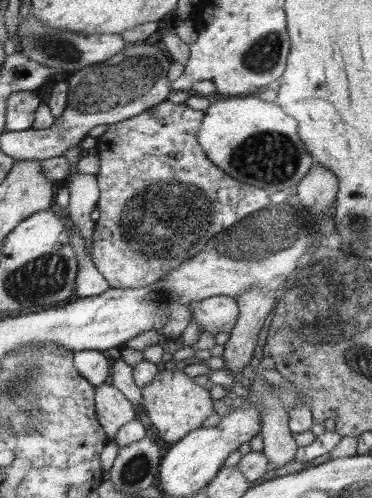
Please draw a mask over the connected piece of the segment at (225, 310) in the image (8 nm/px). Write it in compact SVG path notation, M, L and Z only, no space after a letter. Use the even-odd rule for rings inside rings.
M211 297L199 303L191 303L193 323L201 323L205 333L217 335L219 331L231 331L239 317L239 307L235 299Z

